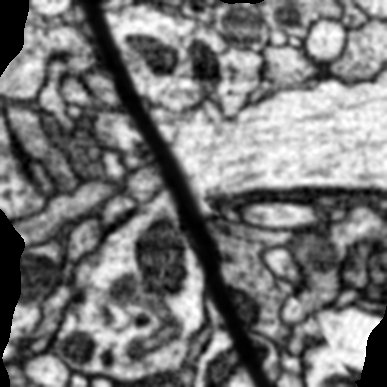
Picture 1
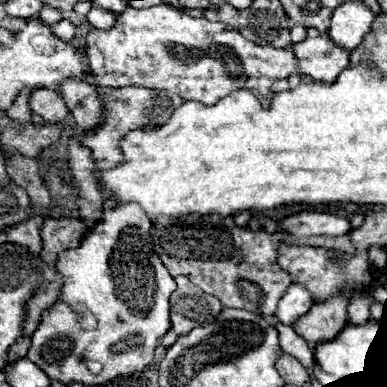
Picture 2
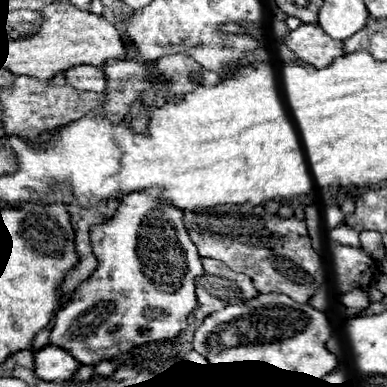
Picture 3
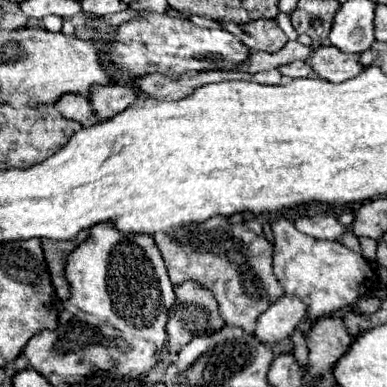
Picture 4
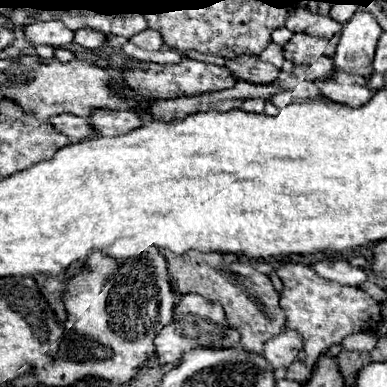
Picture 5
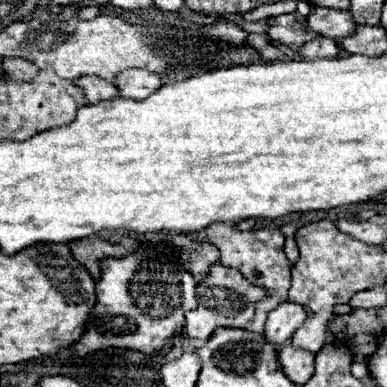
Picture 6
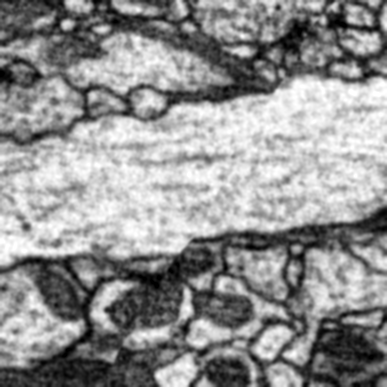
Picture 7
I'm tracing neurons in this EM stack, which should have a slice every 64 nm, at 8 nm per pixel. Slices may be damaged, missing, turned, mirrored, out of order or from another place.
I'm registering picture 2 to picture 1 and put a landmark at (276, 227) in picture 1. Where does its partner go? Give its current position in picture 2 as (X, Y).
(304, 231)

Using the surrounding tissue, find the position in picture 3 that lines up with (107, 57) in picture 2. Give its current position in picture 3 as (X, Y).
(139, 32)

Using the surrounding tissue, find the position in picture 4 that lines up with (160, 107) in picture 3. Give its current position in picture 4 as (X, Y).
(131, 126)

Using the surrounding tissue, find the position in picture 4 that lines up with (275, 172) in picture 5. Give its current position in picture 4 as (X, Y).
(276, 137)

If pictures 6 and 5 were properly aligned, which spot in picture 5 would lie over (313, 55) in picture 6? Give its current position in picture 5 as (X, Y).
(301, 96)

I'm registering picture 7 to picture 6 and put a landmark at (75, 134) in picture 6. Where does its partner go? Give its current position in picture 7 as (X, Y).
(75, 148)

